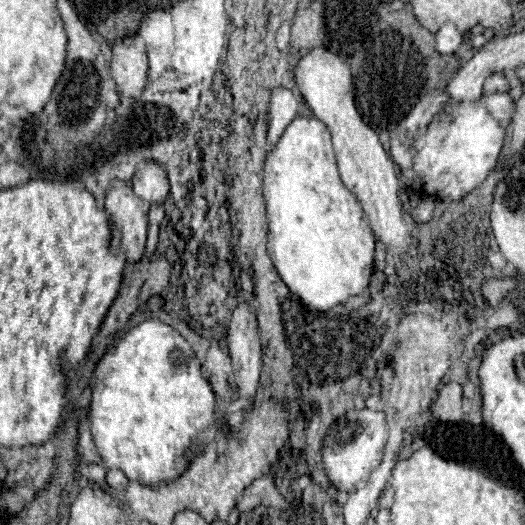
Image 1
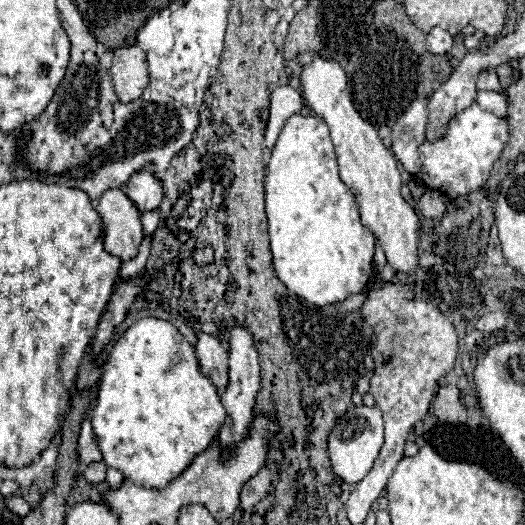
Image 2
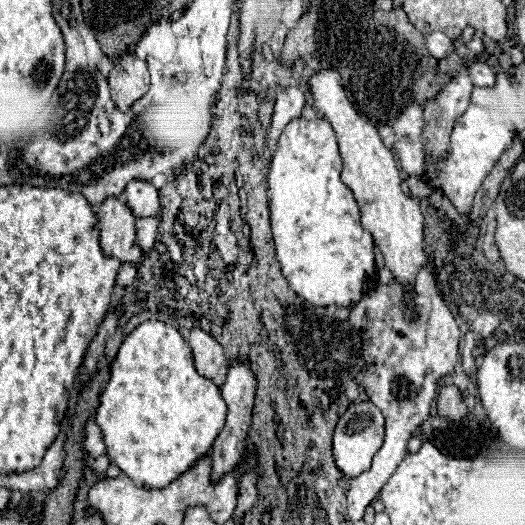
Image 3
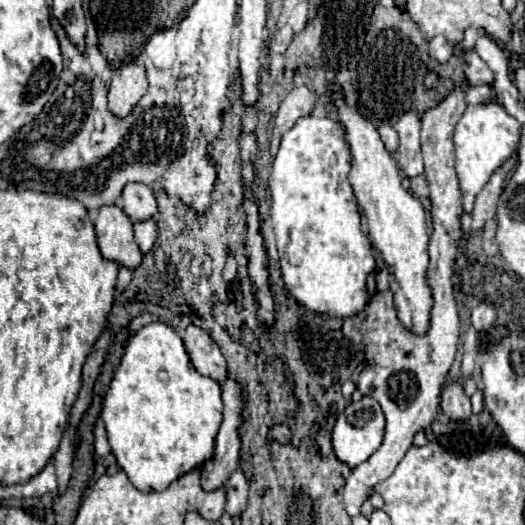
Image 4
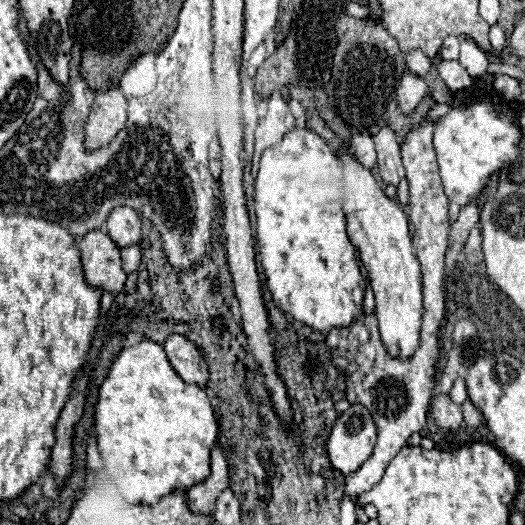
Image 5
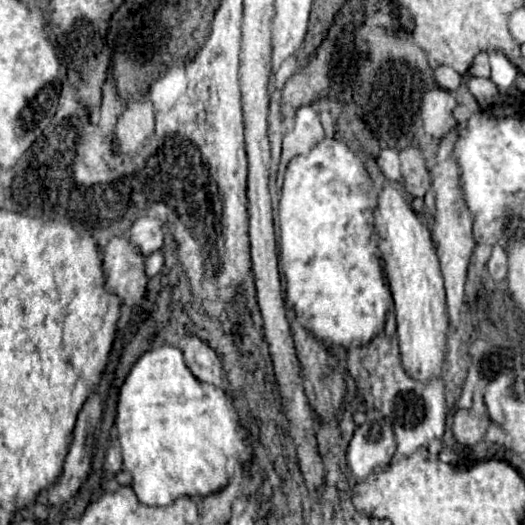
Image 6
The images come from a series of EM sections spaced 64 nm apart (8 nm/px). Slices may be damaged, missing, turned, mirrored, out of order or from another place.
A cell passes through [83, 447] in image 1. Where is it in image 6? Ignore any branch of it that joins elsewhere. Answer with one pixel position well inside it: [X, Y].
[114, 456]

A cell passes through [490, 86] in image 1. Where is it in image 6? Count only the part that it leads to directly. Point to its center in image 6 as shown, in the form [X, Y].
[484, 90]

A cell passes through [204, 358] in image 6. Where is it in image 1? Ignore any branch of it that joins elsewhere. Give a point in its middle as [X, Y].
[224, 383]

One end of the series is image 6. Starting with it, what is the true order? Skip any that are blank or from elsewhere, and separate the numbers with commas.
6, 5, 4, 3, 2, 1

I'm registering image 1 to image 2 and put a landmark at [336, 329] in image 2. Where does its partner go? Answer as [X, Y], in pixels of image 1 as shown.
[338, 331]

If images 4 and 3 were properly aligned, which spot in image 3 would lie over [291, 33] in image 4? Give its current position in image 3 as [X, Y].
[284, 35]

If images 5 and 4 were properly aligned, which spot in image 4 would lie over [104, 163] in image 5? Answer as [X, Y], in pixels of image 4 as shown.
[119, 146]

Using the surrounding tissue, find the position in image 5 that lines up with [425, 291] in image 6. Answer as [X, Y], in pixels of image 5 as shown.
[403, 277]

